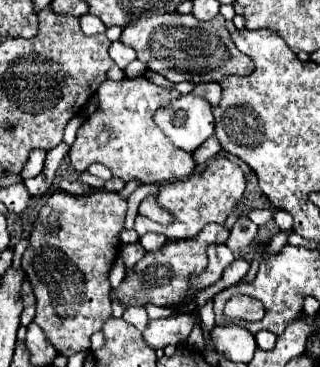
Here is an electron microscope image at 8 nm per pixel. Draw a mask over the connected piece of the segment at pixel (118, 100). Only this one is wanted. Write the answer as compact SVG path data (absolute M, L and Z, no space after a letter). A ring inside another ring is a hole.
M145 76L119 80L119 82L105 80L97 90L99 108L79 128L77 140L69 150L69 158L75 170L85 172L91 164L99 162L99 164L105 164L113 172L113 176L119 176L125 182L139 178L143 184L153 184L163 180L175 182L193 174L197 166L193 152L185 152L177 148L153 120L155 112L177 96L179 96L177 92L161 88L151 80L147 80ZM103 124L113 130L113 136L109 144L99 146L95 142L95 134L97 134L97 128Z

